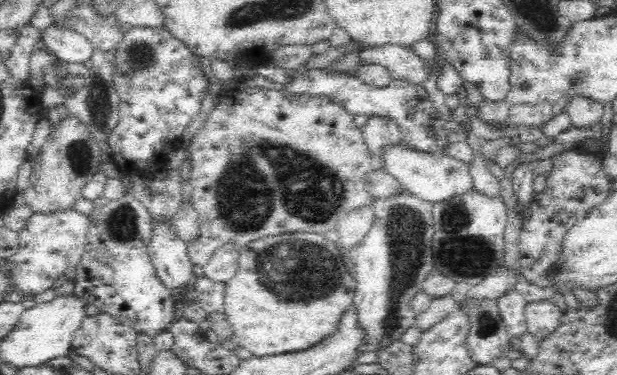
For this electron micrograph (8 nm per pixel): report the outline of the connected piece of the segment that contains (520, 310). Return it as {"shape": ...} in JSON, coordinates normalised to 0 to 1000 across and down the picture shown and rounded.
{"shape":[[[836,771],[818,781],[806,805],[823,896],[828,904],[841,904],[851,883],[856,883],[849,829],[857,808]]]}

